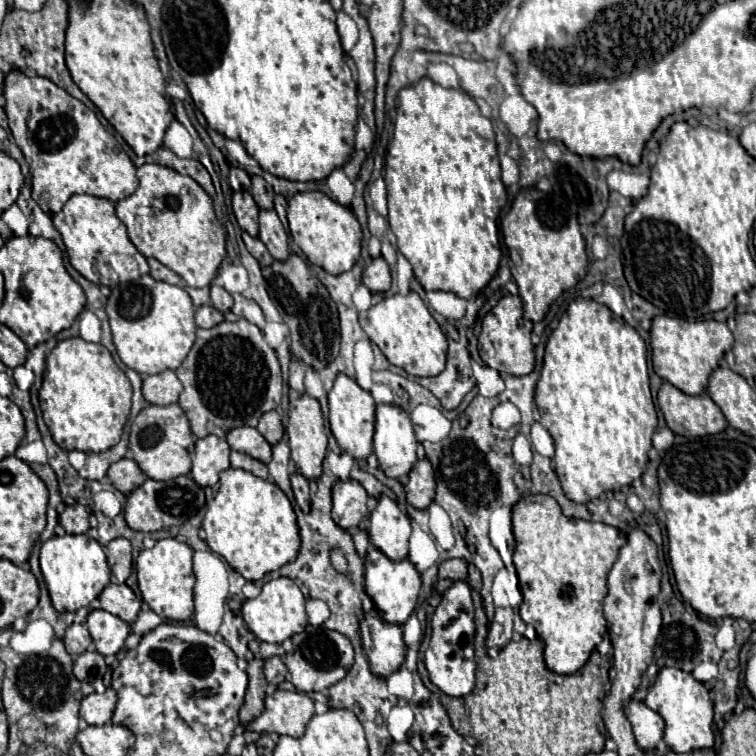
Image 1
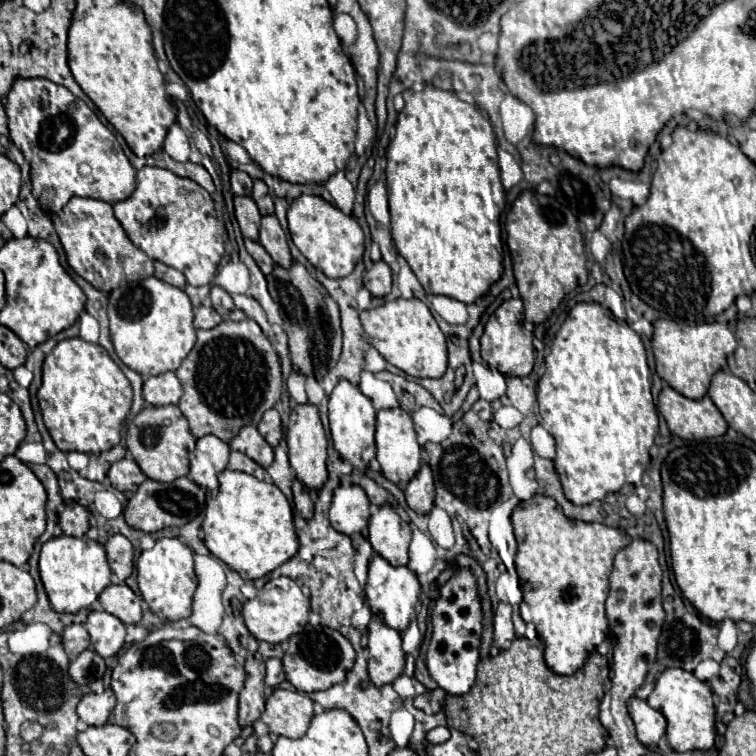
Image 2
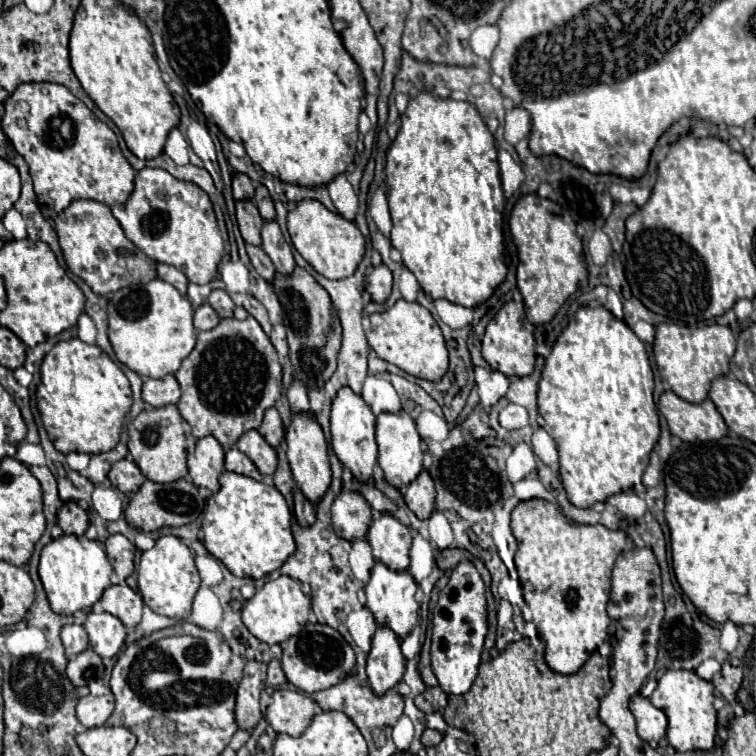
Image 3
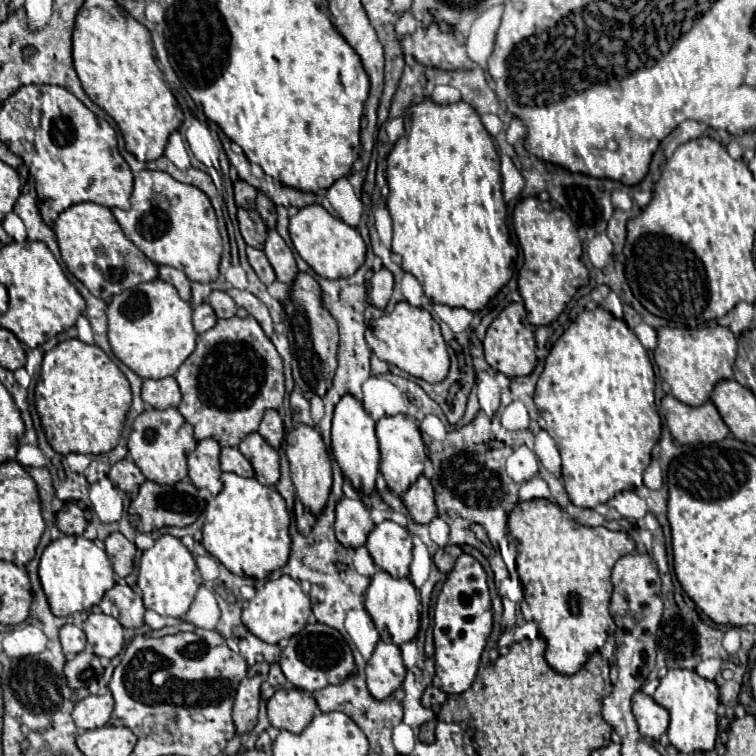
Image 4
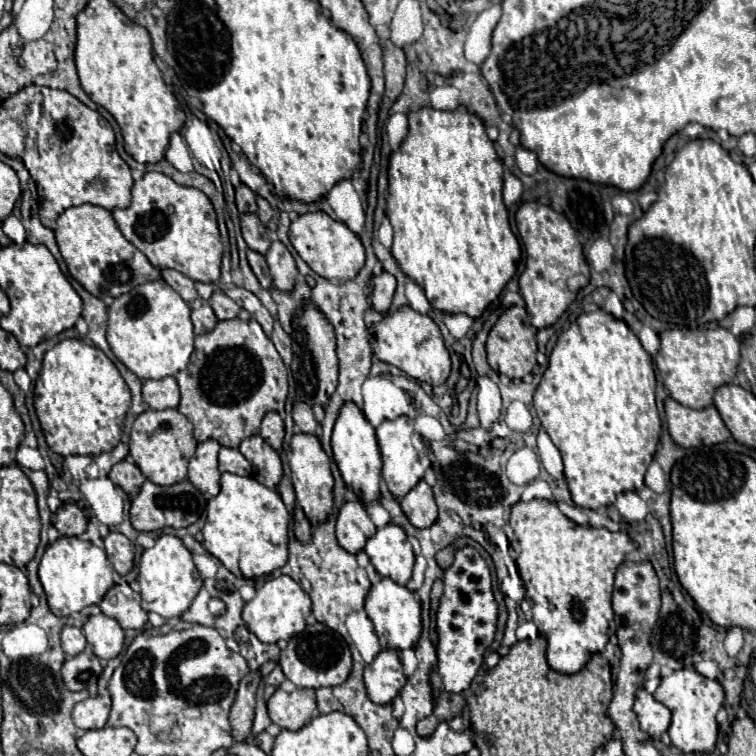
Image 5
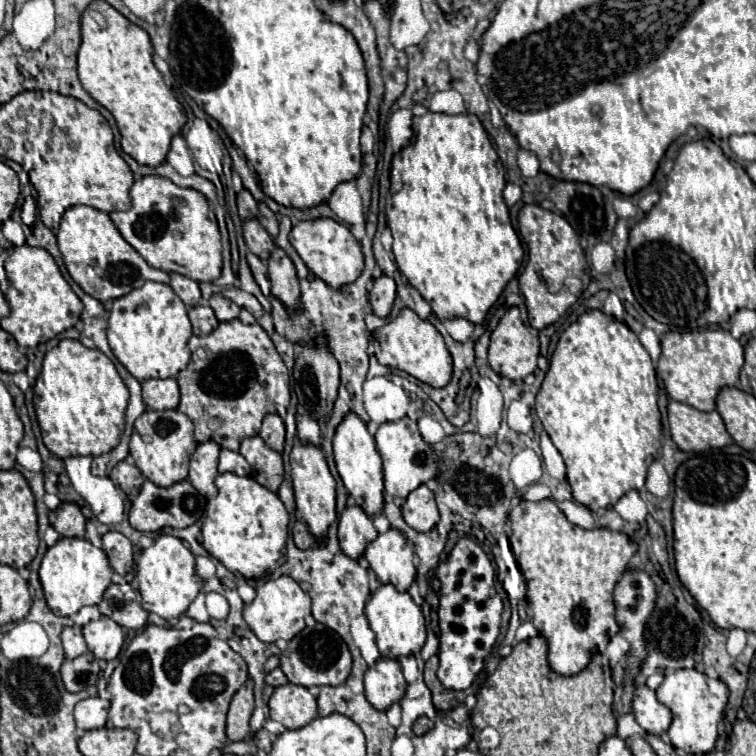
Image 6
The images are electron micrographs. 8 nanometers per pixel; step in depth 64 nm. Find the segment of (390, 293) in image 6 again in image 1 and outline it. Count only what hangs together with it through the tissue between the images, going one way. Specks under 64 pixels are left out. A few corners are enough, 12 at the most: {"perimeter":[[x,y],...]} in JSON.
{"perimeter":[[384,258],[366,266],[362,284],[374,294],[390,288],[390,268]]}

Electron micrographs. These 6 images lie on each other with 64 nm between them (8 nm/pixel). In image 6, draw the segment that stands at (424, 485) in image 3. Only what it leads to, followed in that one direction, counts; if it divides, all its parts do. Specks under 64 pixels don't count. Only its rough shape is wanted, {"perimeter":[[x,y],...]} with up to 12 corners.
{"perimeter":[[426,486],[402,504],[406,524],[430,532],[440,520],[434,494]]}

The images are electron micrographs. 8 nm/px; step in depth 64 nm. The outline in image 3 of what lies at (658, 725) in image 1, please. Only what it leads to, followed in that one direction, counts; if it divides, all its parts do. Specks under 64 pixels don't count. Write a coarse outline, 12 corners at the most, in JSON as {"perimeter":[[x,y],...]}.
{"perimeter":[[632,696],[630,710],[642,740],[656,744],[668,718],[648,698]]}

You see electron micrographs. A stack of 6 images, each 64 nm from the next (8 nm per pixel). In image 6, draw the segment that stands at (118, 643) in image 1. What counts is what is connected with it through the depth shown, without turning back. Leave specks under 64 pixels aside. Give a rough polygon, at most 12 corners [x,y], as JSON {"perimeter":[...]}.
{"perimeter":[[108,616],[84,626],[84,640],[100,660],[116,658],[122,628]]}

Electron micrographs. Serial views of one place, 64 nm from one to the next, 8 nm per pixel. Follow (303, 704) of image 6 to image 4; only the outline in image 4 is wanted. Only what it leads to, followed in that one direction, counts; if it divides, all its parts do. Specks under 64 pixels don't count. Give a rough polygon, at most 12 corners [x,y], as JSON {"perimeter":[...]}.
{"perimeter":[[276,690],[268,720],[278,730],[302,732],[316,714],[304,690]]}

